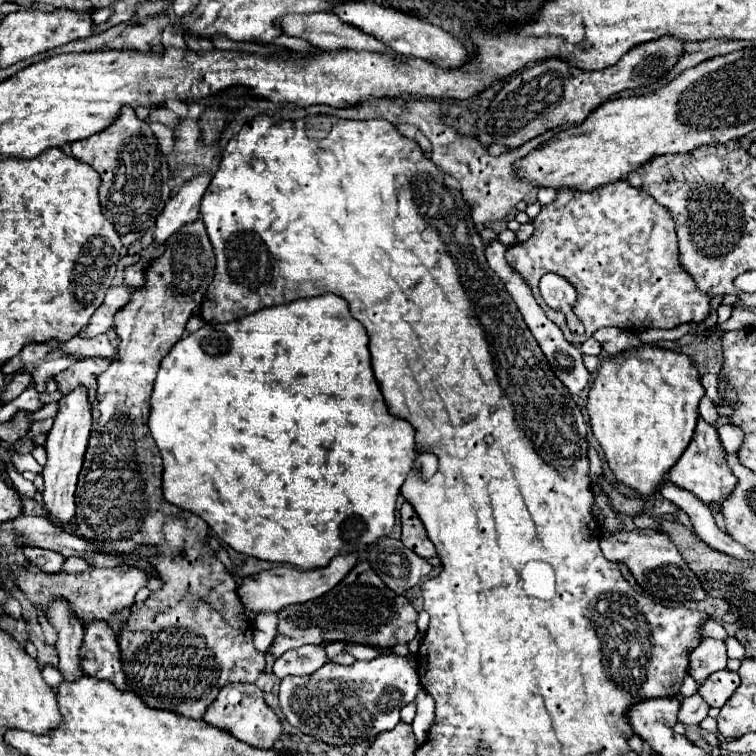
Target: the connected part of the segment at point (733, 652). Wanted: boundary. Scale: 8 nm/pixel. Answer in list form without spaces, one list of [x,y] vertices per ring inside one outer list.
[[[726,637],[724,643],[726,643],[726,647],[728,647],[728,655],[730,655],[730,657],[736,657],[736,659],[742,659],[742,657],[744,657],[744,647],[738,643],[738,639]]]

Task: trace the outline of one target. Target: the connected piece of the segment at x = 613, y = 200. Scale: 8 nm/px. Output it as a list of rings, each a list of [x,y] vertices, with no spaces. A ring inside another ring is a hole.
[[[626,181],[608,183],[588,193],[570,189],[558,191],[558,199],[542,207],[542,211],[534,219],[532,237],[524,243],[512,245],[506,251],[506,259],[520,275],[524,275],[538,305],[544,309],[548,319],[552,319],[564,331],[564,337],[574,345],[580,345],[584,343],[584,339],[590,339],[600,327],[620,327],[626,331],[672,329],[682,323],[702,321],[708,315],[708,295],[702,293],[696,287],[692,275],[688,275],[688,271],[680,267],[674,221],[668,209],[656,203],[656,199],[652,199],[646,191],[628,185]],[[544,273],[558,273],[576,285],[578,303],[574,305],[574,313],[586,327],[582,335],[574,335],[566,325],[566,315],[548,307],[540,297],[538,281]]]

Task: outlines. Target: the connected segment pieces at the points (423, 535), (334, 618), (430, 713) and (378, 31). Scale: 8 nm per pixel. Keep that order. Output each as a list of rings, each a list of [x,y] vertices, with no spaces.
[[[408,503],[402,505],[400,521],[402,521],[402,543],[424,559],[436,557],[436,549],[434,549],[432,541],[428,539],[426,527],[424,527],[424,523],[420,523],[420,517],[416,515],[412,505],[408,505]]]
[[[358,563],[332,591],[308,601],[304,605],[290,605],[278,615],[278,635],[270,647],[274,657],[284,651],[300,647],[304,643],[360,643],[370,647],[394,647],[398,643],[408,643],[418,633],[418,627],[410,627],[418,613],[410,601],[400,601],[400,595],[390,591],[380,577],[372,571],[368,563]]]
[[[422,689],[416,697],[416,703],[418,703],[418,713],[412,721],[412,727],[414,727],[414,735],[416,735],[416,741],[418,745],[422,745],[428,737],[428,731],[432,727],[432,721],[434,721],[434,701],[432,697]]]
[[[344,1],[338,7],[334,7],[334,13],[340,19],[344,19],[346,23],[376,37],[378,41],[382,41],[388,49],[396,51],[398,55],[424,59],[424,61],[440,65],[444,69],[460,69],[460,67],[464,67],[464,63],[468,63],[468,51],[456,37],[452,37],[448,31],[444,31],[438,25],[432,25],[418,17],[406,15],[398,9],[382,7],[382,5],[370,3],[370,1]]]

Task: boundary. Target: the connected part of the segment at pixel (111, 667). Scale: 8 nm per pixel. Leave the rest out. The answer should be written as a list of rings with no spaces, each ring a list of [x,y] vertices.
[[[94,619],[84,623],[84,643],[80,651],[84,651],[84,655],[80,655],[84,673],[98,679],[108,679],[122,691],[126,689],[124,671],[120,665],[120,643],[106,621]]]

